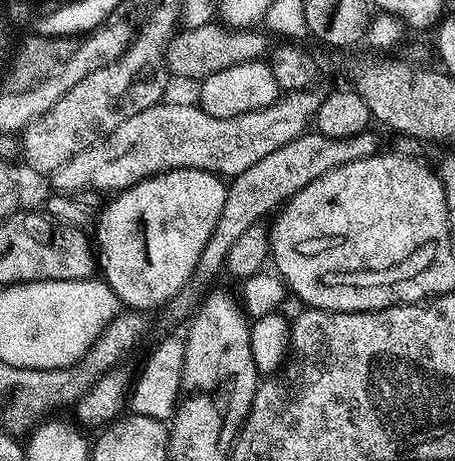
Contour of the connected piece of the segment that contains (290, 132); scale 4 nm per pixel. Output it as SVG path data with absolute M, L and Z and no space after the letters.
M316 88L289 90L281 93L276 102L266 108L251 110L229 118L210 116L196 104L187 106L184 102L161 100L156 105L130 116L130 120L122 120L122 124L118 124L118 128L114 128L114 132L110 132L102 140L90 144L90 148L78 152L70 160L66 160L66 164L53 170L50 175L51 189L69 196L80 192L76 190L119 192L128 190L144 178L153 178L155 174L162 174L166 170L205 170L231 180L236 175L246 172L246 168L250 168L250 164L258 164L258 160L262 160L262 156L270 156L270 152L278 152L278 148L282 148L282 144L290 144L290 140L305 133L313 125L320 107L321 97L321 91L316 91Z

